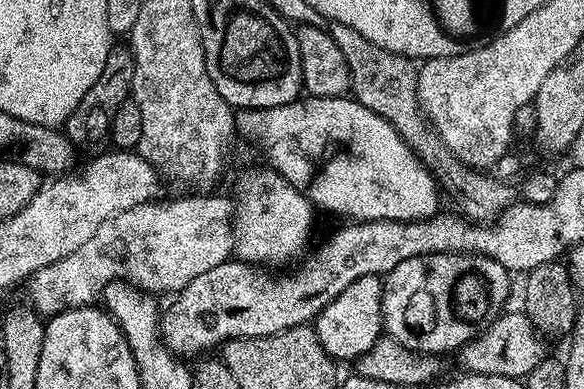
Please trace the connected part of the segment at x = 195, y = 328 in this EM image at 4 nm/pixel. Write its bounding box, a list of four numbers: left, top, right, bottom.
[161,219,452,355]

